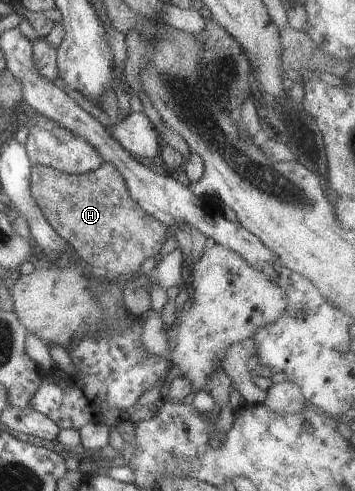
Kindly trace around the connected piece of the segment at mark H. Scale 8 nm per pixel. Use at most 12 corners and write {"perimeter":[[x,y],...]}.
{"perimeter":[[32,164],[47,223],[91,267],[131,277],[162,223],[114,165]]}

